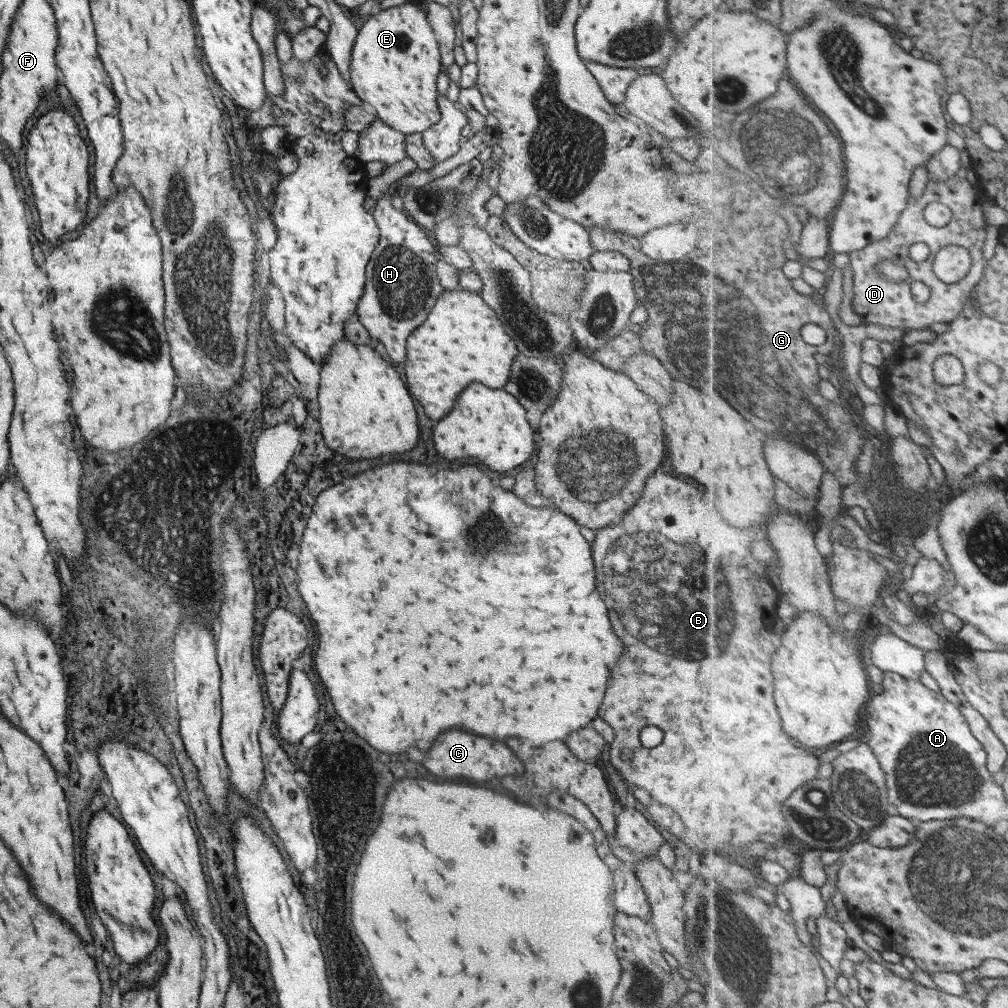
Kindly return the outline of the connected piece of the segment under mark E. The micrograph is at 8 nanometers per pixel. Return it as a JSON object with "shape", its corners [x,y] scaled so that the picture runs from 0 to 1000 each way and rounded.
{"shape":[[[408,1],[397,2],[395,6],[388,6],[387,8],[383,8],[379,11],[372,10],[371,13],[366,17],[366,19],[360,23],[359,28],[354,32],[349,52],[348,52],[348,61],[347,61],[347,78],[349,79],[349,87],[351,87],[351,92],[357,97],[364,107],[369,107],[372,109],[371,115],[378,119],[381,123],[384,123],[387,127],[398,131],[401,134],[412,133],[412,132],[420,132],[431,125],[437,119],[437,111],[434,105],[434,96],[436,95],[434,91],[434,79],[435,75],[439,72],[440,65],[438,61],[438,54],[436,49],[436,44],[427,26],[427,23],[424,19],[424,10],[419,8],[419,6],[415,6]]]}

